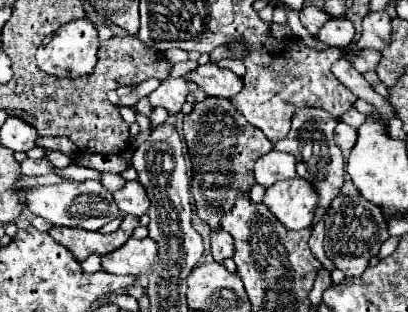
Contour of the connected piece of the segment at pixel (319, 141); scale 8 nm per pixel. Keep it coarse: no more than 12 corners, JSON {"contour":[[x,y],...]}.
{"contour":[[302,107],[274,151],[318,193],[314,227],[346,181],[336,121]]}

